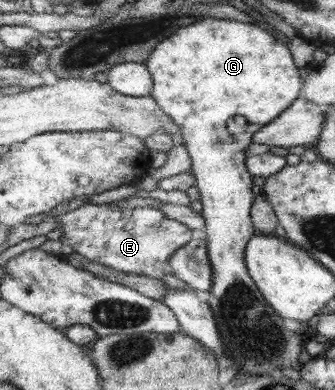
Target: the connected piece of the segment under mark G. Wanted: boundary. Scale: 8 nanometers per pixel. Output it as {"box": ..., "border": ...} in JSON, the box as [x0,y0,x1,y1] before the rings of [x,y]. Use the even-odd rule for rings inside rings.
{"box":[145,18,307,373],"border":[[[205,18],[175,30],[167,39],[159,42],[145,64],[154,79],[152,96],[180,128],[184,145],[192,158],[191,173],[196,178],[196,187],[200,192],[199,200],[206,219],[208,249],[213,264],[214,283],[207,300],[218,319],[223,342],[225,346],[231,347],[231,355],[235,355],[235,359],[239,359],[243,369],[249,373],[290,372],[305,349],[303,337],[307,337],[307,334],[299,335],[287,329],[284,317],[265,299],[247,267],[246,246],[258,233],[251,215],[256,193],[254,176],[247,168],[248,148],[254,143],[257,131],[275,122],[302,95],[304,79],[291,54],[291,48],[257,24],[243,20]],[[237,115],[247,117],[247,127],[235,137],[227,128],[227,121]]]}

